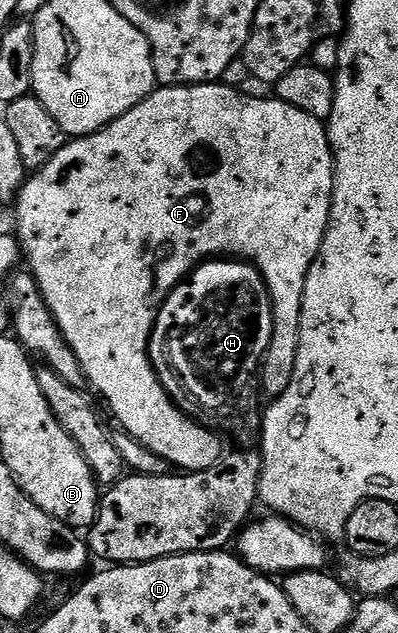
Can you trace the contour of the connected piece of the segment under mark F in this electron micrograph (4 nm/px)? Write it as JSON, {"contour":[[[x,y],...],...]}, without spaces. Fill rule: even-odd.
{"contour":[[[210,83],[208,85],[171,85],[158,87],[149,96],[144,97],[139,104],[131,107],[119,119],[110,125],[104,125],[90,137],[75,137],[66,140],[63,148],[48,161],[40,171],[34,172],[26,180],[21,193],[17,196],[17,230],[24,256],[27,258],[28,268],[37,285],[45,296],[47,307],[57,320],[65,342],[75,351],[77,361],[85,372],[86,382],[94,385],[105,396],[107,404],[113,408],[115,416],[121,420],[120,428],[135,440],[140,441],[155,455],[168,461],[170,466],[190,473],[201,473],[205,469],[222,460],[222,438],[213,430],[205,428],[197,421],[179,409],[161,386],[157,372],[153,370],[153,363],[149,359],[149,341],[153,338],[153,324],[157,322],[157,315],[161,306],[169,297],[169,293],[180,285],[198,265],[210,259],[240,259],[256,265],[269,288],[269,297],[273,300],[273,334],[269,350],[265,352],[265,360],[260,371],[261,384],[264,392],[270,393],[270,398],[276,399],[287,391],[291,383],[291,375],[295,375],[295,359],[299,351],[299,323],[301,322],[301,304],[307,271],[320,258],[321,244],[325,232],[329,229],[329,212],[333,206],[333,147],[329,143],[329,131],[326,122],[319,117],[307,115],[299,107],[291,107],[285,101],[269,97],[248,97],[237,89],[232,89],[226,83]]]}

